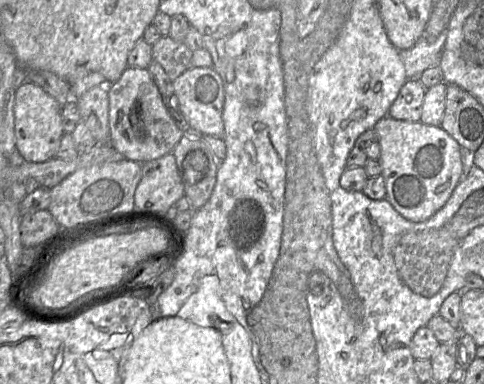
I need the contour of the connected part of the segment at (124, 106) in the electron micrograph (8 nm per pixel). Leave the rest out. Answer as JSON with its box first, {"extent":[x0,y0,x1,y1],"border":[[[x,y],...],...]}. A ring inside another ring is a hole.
{"extent":[108,66,184,164],"border":[[[127,66],[121,77],[113,84],[108,84],[110,144],[126,159],[140,164],[158,159],[171,153],[184,135],[167,109],[162,96],[148,69]]]}

